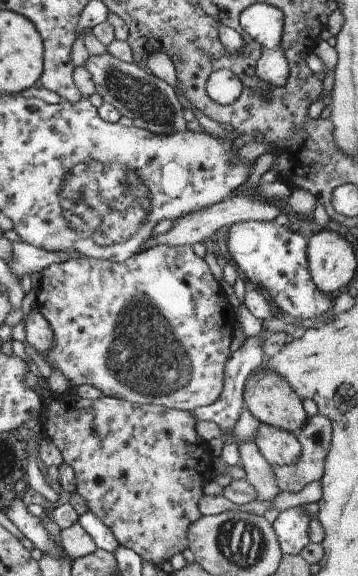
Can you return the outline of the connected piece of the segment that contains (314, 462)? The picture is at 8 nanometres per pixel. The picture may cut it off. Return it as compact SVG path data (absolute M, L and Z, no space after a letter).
M318 412L296 432L301 456L292 464L272 466L281 492L300 492L310 482L321 480L326 468L326 454L332 444L332 431L332 422Z

